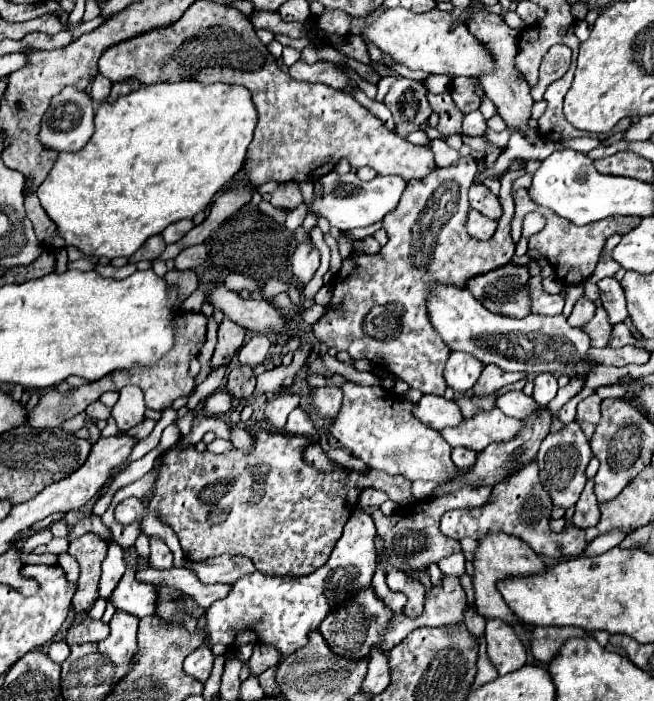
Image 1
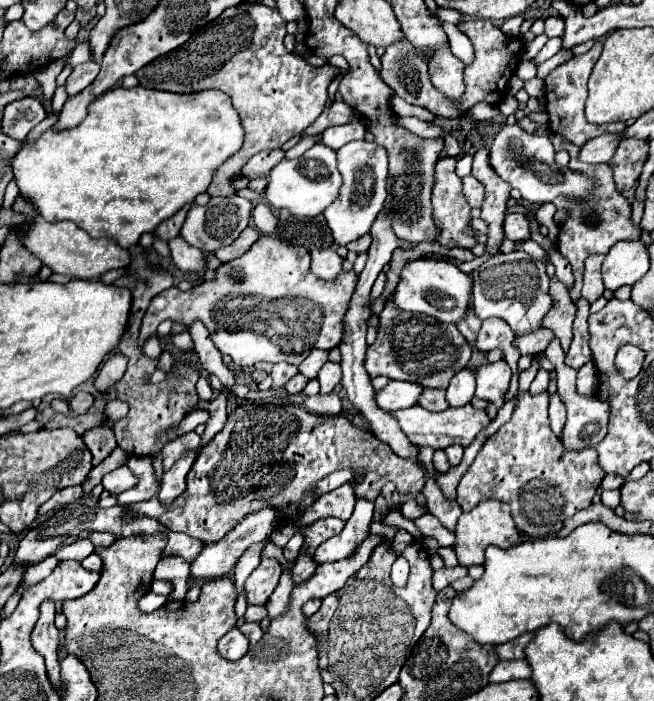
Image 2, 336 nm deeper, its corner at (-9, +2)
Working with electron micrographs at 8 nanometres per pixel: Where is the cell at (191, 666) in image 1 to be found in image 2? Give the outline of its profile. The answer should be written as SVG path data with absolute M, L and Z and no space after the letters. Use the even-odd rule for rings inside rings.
M232 629L218 643L218 651L220 651L222 657L236 661L236 659L244 657L246 651L248 651L248 637L244 633L240 633L238 629Z

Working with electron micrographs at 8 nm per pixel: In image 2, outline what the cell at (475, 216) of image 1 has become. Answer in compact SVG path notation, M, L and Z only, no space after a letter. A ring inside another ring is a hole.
M506 215L504 221L504 233L512 241L526 241L530 239L530 221L526 215Z

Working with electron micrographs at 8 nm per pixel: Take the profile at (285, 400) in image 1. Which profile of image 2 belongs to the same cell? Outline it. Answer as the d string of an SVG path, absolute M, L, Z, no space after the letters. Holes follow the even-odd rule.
M298 373L286 383L286 389L288 389L288 393L300 393L306 387L306 383L308 383L308 379L302 373Z

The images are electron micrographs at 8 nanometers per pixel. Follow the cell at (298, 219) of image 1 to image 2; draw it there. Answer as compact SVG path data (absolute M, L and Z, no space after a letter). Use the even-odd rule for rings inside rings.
M316 143L302 157L282 159L270 171L270 181L264 189L266 201L276 209L288 209L296 217L316 217L320 215L334 199L342 185L342 177L336 169L336 151L324 143Z

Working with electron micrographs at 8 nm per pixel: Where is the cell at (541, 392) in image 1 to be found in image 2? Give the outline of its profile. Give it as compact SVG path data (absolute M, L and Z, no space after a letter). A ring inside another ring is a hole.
M552 395L552 397L550 397L550 425L552 425L552 431L556 433L558 439L562 439L564 423L566 423L564 403L560 401L560 395Z

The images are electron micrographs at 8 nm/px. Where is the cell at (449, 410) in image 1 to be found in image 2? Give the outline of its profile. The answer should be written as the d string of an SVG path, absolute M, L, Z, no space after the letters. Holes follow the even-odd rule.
M388 381L386 387L376 391L376 405L386 411L394 409L408 409L416 405L422 387L408 381Z

